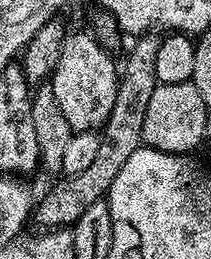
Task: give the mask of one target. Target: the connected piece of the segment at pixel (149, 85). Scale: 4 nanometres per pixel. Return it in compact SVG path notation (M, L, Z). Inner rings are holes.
M144 34L134 41L135 49L127 56L127 65L122 65L121 79L119 81L119 93L117 102L105 125L107 140L100 143L97 150L97 158L89 165L89 170L81 170L81 174L68 178L59 178L59 181L47 192L43 201L38 201L33 212L33 220L40 224L43 230L66 229L77 222L93 202L104 199L107 191L113 186L113 178L129 162L129 154L133 154L143 139L143 127L145 126L145 106L149 106L149 97L153 95L157 78L157 46L160 37L155 34Z

